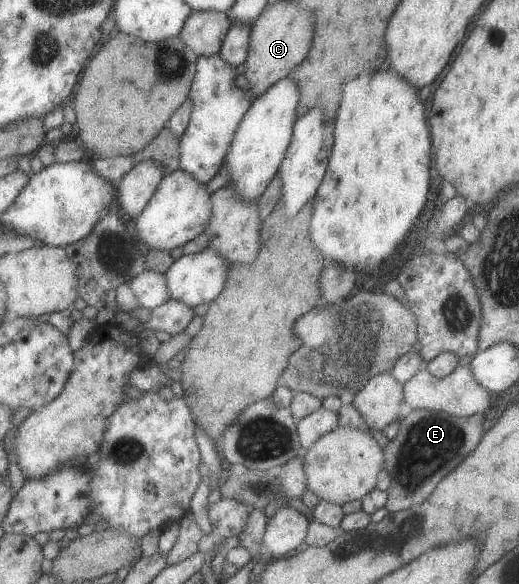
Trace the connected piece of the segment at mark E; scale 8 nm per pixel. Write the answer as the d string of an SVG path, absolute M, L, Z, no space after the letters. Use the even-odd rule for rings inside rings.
M412 409L405 418L400 419L396 436L382 448L383 468L390 478L385 510L390 514L427 500L437 482L459 462L463 462L463 458L477 446L483 434L483 420L482 413L454 417L429 409Z

